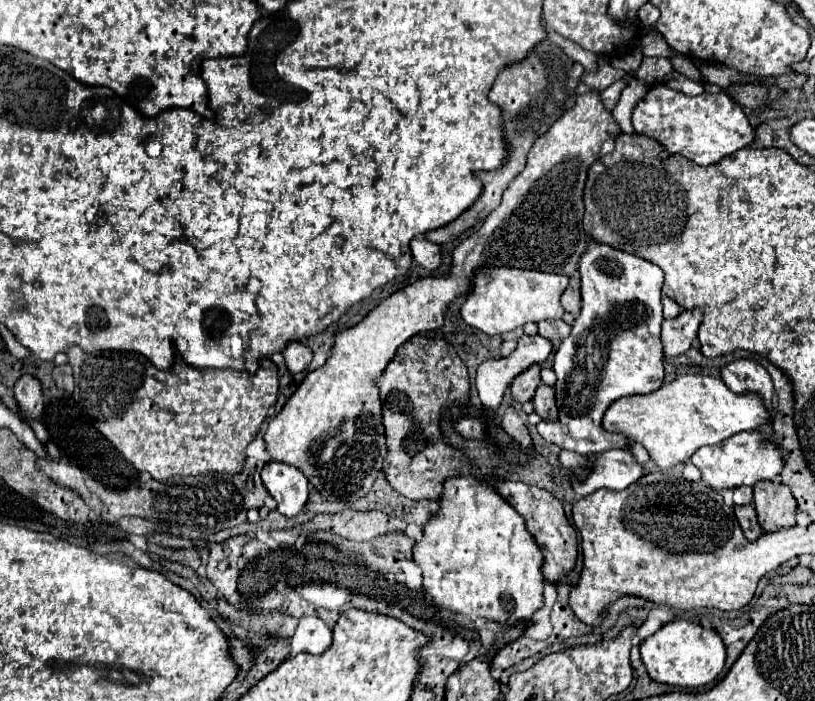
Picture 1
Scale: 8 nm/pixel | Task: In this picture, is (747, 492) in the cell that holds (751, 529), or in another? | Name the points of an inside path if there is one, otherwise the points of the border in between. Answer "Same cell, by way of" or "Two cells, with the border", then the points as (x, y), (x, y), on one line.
Two cells, with the border (735, 505), (744, 506), (753, 503)

